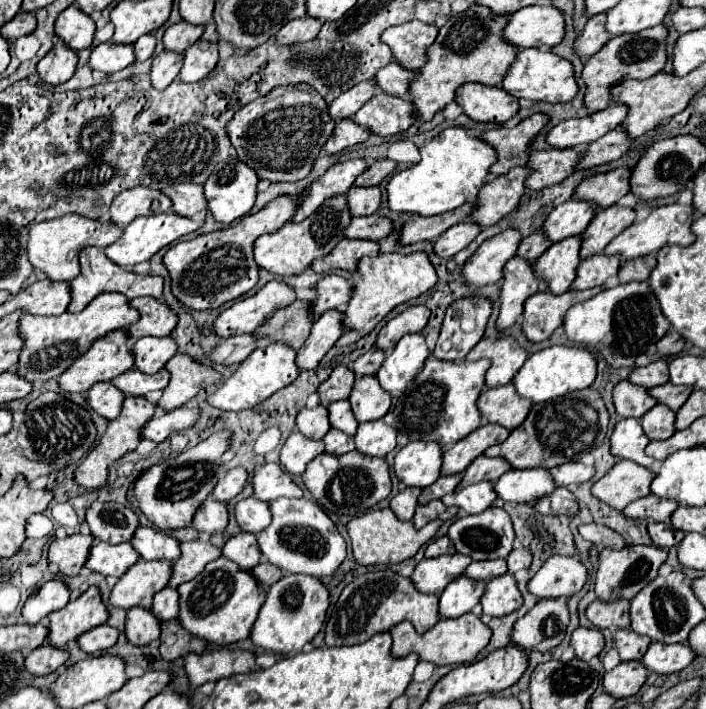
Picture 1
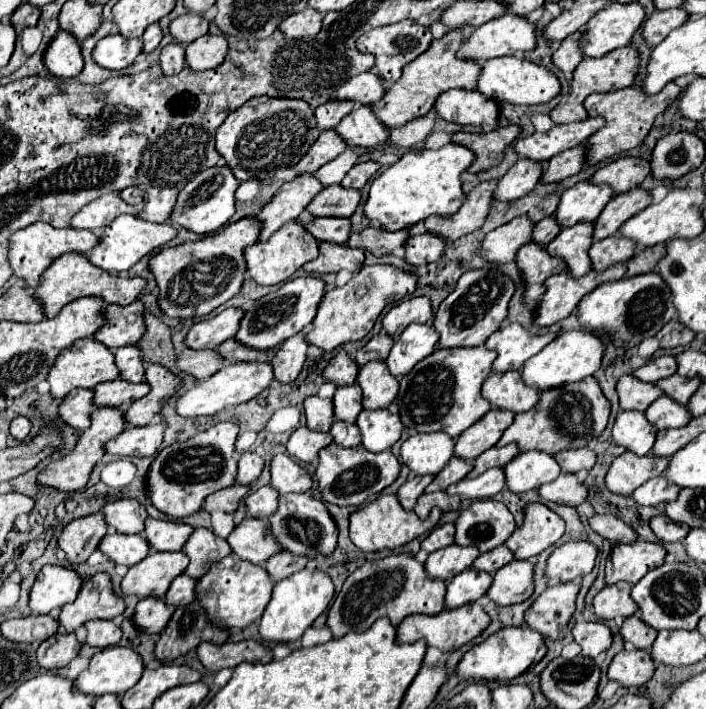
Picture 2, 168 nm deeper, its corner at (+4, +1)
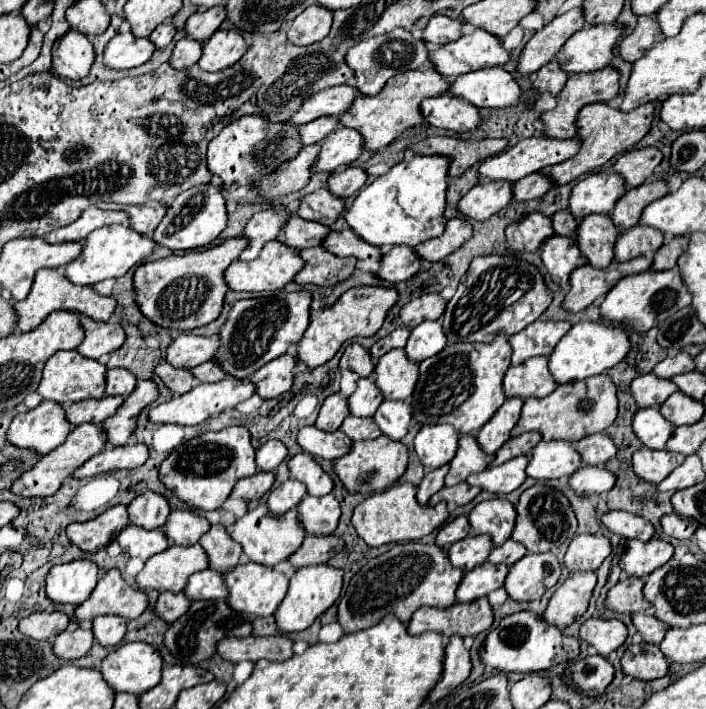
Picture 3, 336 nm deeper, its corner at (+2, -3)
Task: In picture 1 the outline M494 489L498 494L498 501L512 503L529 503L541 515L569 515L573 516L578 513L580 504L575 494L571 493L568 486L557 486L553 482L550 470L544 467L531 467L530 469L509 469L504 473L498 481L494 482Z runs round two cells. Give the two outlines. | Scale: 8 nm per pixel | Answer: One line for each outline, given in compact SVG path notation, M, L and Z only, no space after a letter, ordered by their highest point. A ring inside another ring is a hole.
M544 467L512 468L494 482L498 501L529 503L532 506L536 501L550 495L556 486L550 470Z
M556 486L550 495L536 501L533 507L541 515L569 515L578 513L580 504L575 494L571 493L568 486Z

